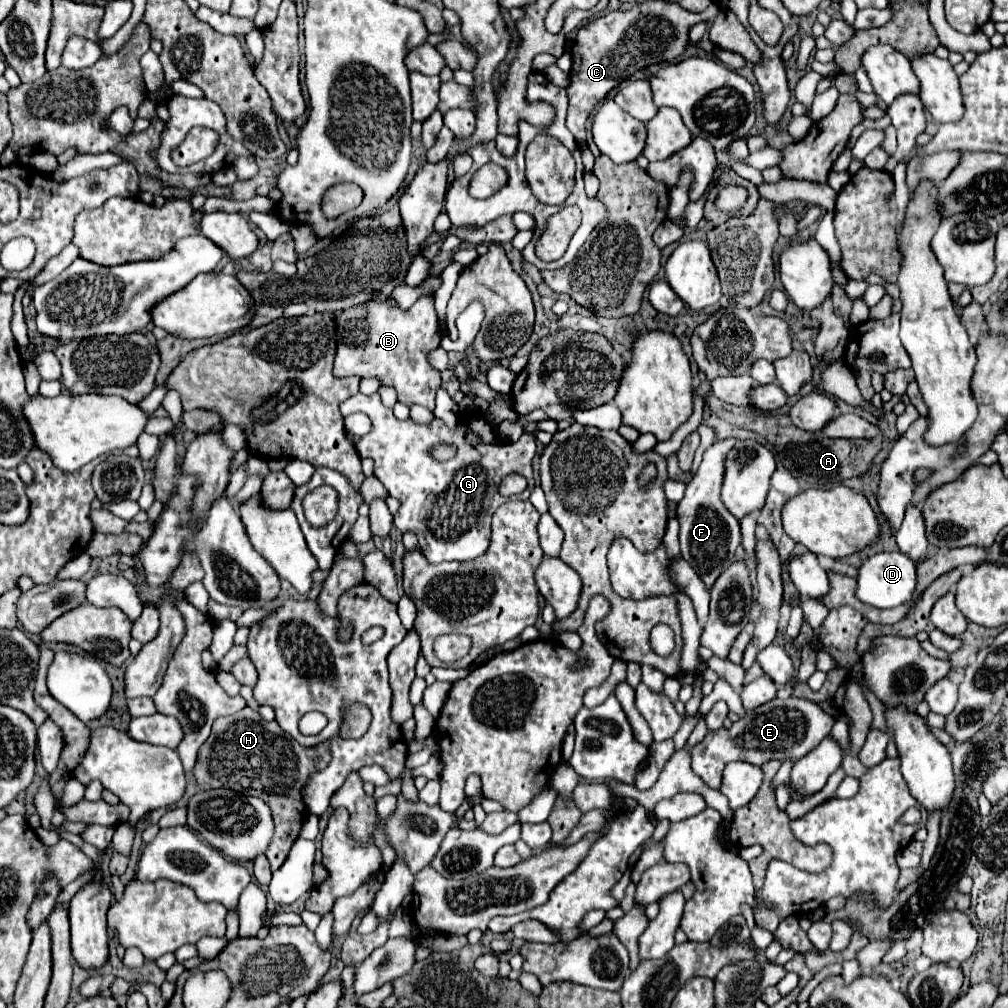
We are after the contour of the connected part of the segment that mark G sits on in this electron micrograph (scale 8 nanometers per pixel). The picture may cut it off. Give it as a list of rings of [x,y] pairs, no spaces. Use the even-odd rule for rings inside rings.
[[[378,392],[364,396],[356,394],[340,404],[340,412],[344,414],[354,414],[354,412],[364,412],[372,420],[372,430],[362,436],[356,442],[358,454],[370,456],[374,460],[374,476],[386,486],[388,494],[396,500],[400,500],[400,510],[394,514],[394,524],[400,532],[412,530],[418,536],[418,544],[428,558],[430,564],[440,564],[448,560],[474,560],[482,556],[488,550],[490,544],[490,518],[496,512],[498,506],[506,502],[504,496],[498,494],[498,486],[502,476],[510,472],[520,472],[528,480],[528,494],[524,500],[528,500],[532,488],[534,488],[534,476],[532,476],[532,458],[536,454],[536,436],[534,434],[522,434],[518,442],[498,442],[498,444],[484,444],[476,434],[468,430],[468,420],[460,422],[456,430],[450,430],[440,418],[434,418],[430,426],[420,426],[412,420],[396,420],[392,410],[386,408],[380,402]],[[436,444],[452,444],[456,448],[456,454],[448,460],[436,460],[428,452]]]

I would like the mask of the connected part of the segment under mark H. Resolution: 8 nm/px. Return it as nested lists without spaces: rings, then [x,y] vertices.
[[[246,706],[238,714],[224,716],[214,722],[210,738],[198,750],[194,776],[198,784],[206,784],[208,788],[230,788],[240,794],[258,796],[270,804],[276,830],[266,858],[274,872],[284,864],[298,838],[302,820],[306,818],[306,808],[300,796],[302,784],[314,770],[326,768],[330,758],[328,742],[318,744],[316,748],[302,748],[296,740],[286,736],[276,722],[262,720],[256,710]]]

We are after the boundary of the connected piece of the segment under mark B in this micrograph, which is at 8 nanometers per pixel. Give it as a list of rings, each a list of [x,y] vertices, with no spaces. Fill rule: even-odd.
[[[422,296],[410,310],[398,310],[392,298],[374,298],[338,312],[334,322],[338,326],[338,350],[332,368],[336,378],[378,378],[382,386],[392,386],[396,390],[400,404],[408,408],[418,404],[434,410],[434,398],[442,376],[430,366],[428,354],[440,346],[442,330],[432,296]]]

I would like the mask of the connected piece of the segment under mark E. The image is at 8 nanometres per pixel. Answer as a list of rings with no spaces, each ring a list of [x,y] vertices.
[[[774,698],[758,706],[758,710],[746,712],[746,716],[738,718],[738,722],[734,722],[730,728],[708,732],[704,740],[690,752],[692,770],[700,772],[700,778],[708,786],[720,788],[722,770],[728,762],[742,760],[748,764],[764,764],[768,760],[800,760],[830,734],[832,726],[834,718],[814,702],[802,698]]]

